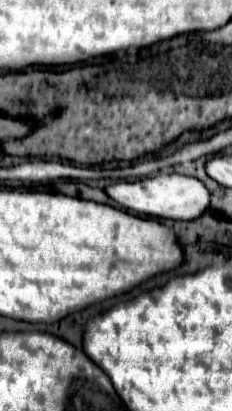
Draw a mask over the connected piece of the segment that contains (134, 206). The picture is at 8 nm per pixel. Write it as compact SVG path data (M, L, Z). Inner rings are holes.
M154 174L136 182L116 182L106 188L108 196L114 198L122 208L136 214L146 214L154 218L172 218L172 220L196 220L210 208L210 190L192 176L182 174Z

